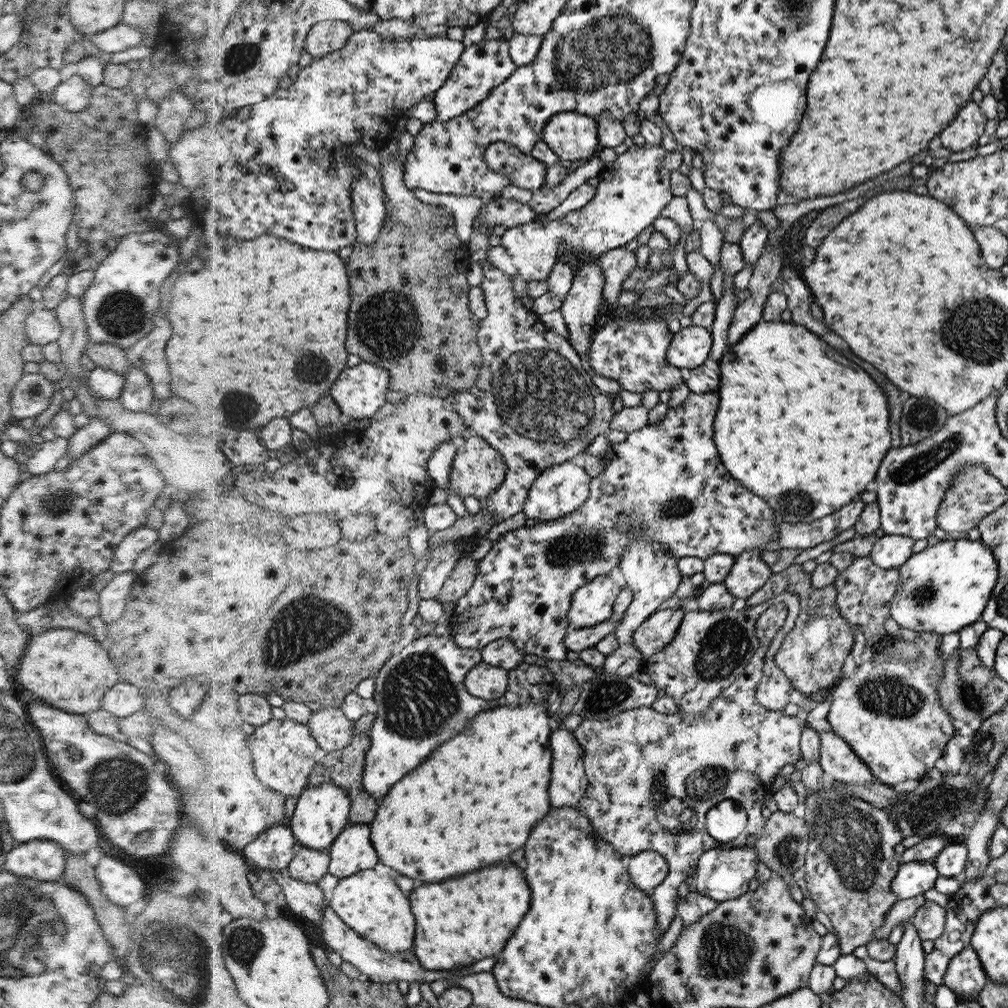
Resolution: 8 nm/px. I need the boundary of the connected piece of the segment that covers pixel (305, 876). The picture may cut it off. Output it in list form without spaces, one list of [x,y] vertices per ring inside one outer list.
[[[300,847],[288,870],[293,878],[308,883],[318,883],[326,874],[330,874],[331,864],[332,854],[329,850]]]

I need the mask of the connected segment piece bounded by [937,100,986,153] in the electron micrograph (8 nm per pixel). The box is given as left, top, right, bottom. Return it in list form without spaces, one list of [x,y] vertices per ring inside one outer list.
[[[970,100],[959,110],[955,120],[940,134],[937,145],[960,152],[975,146],[978,137],[985,132],[986,116],[980,106]]]

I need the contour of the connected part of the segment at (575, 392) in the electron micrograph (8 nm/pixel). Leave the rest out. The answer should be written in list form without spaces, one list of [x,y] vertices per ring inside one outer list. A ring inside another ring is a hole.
[[[488,259],[481,262],[484,278],[479,285],[484,290],[484,300],[488,315],[480,321],[479,343],[483,350],[483,368],[478,381],[471,390],[456,391],[449,403],[455,406],[456,413],[463,419],[466,428],[473,430],[502,454],[507,463],[507,476],[489,497],[488,516],[506,520],[518,512],[527,503],[527,494],[538,480],[543,470],[570,461],[572,456],[580,454],[596,436],[608,430],[614,416],[612,402],[606,393],[602,394],[590,380],[590,374],[584,370],[579,353],[572,348],[563,335],[556,334],[544,326],[539,315],[529,311],[519,303],[512,289],[511,276]]]

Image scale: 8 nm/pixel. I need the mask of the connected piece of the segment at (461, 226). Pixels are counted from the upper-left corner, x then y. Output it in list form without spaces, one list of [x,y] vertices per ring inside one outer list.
[[[412,188],[415,198],[422,202],[447,207],[456,217],[456,230],[460,230],[460,241],[469,242],[474,219],[483,207],[478,196],[456,196],[455,194],[438,194],[426,192],[426,189]]]

